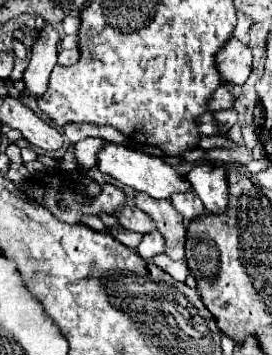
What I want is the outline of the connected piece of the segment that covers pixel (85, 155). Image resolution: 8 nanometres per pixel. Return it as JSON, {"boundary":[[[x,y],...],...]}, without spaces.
{"boundary":[[[92,137],[82,139],[80,143],[76,143],[76,145],[74,145],[74,157],[76,157],[76,161],[78,161],[78,167],[82,167],[82,169],[92,169],[94,163],[96,163],[96,159],[92,157],[92,153],[96,153],[102,145],[104,145],[102,139],[92,139]]]}

